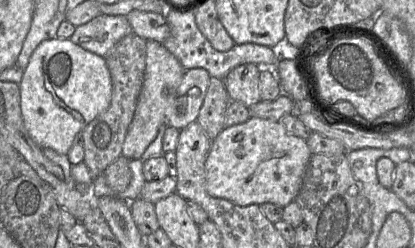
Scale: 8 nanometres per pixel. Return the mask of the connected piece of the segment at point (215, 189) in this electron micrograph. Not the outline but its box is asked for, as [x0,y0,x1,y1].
[205,117,311,207]

